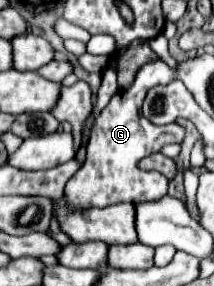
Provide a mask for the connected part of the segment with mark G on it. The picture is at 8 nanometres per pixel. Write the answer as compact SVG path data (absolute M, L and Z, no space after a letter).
M151 61L145 63L137 75L135 81L131 83L129 89L117 91L109 105L101 111L99 121L95 121L91 139L87 145L87 159L85 165L67 181L65 187L65 197L69 201L71 209L87 209L87 207L107 207L123 201L155 201L167 195L167 179L165 177L155 177L155 171L143 171L137 167L137 163L159 151L167 143L181 143L185 131L177 125L163 125L157 127L149 123L139 107L143 105L143 97L147 91L155 85L171 83L179 79L179 71L167 67L163 61Z

